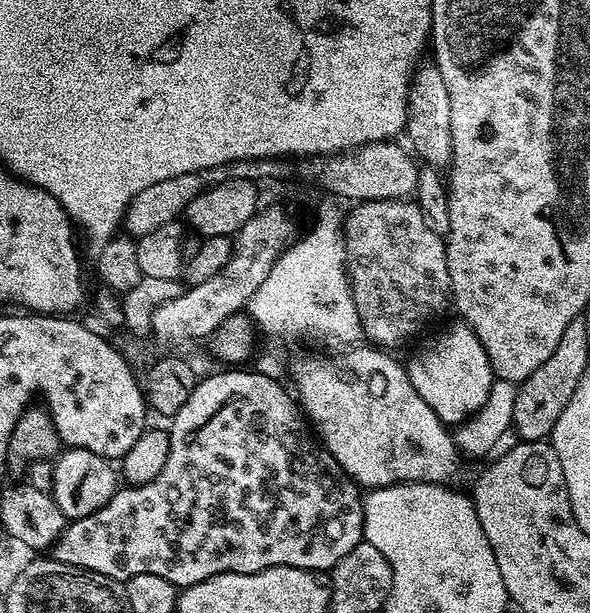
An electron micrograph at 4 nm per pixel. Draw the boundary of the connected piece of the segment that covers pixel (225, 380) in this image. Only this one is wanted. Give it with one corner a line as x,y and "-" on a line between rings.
246,369
222,370
226,371
215,370
199,378
197,385
192,389
192,397
188,397
188,401
184,401
184,405
180,405
180,409
172,416
171,423
174,424
169,424
168,427
170,433
168,461
164,461
164,469
160,469
157,477
139,487
119,486
108,501
108,505
104,505
98,511
93,511
88,517
80,517
67,522
66,528
62,530
62,536
56,540
52,548
53,559
64,565
95,571
119,581
140,577
140,573
156,573
156,577
164,577
164,581
172,581
175,587
185,589
224,573
256,573
269,567
299,567
305,571
315,573
324,571
326,573
363,541
363,492
312,434
295,396
289,390
286,392
277,383
274,375
264,375
257,369
251,369
251,371
242,371

